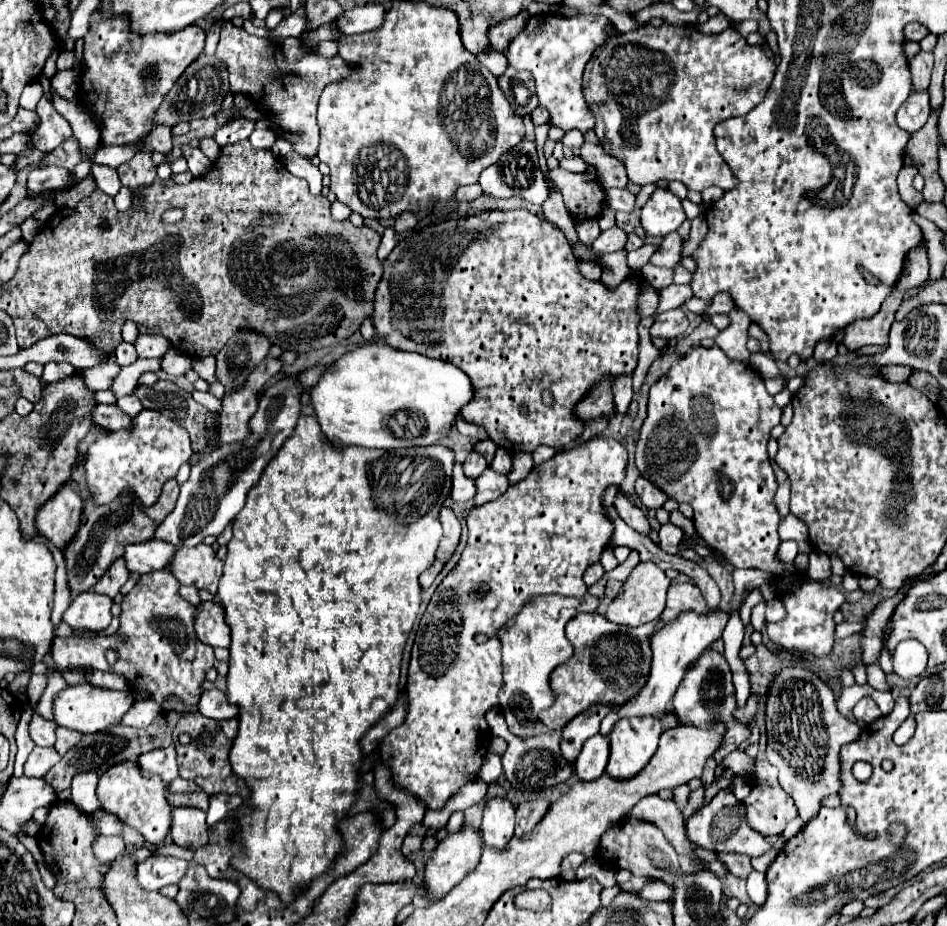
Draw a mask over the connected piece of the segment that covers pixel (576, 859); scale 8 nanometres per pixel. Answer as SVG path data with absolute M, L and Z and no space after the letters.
M569 854L569 856L565 856L563 862L561 862L561 870L577 870L583 860L585 860L583 854Z

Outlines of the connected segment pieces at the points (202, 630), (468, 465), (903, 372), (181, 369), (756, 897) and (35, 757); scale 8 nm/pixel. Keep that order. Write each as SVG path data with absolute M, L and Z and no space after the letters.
M213 600L201 602L197 606L195 632L197 632L197 638L203 644L209 644L213 648L215 646L229 648L229 644L231 644L229 624L223 618L223 608L217 602L213 602Z
M471 452L471 454L467 456L465 464L463 464L463 470L465 470L465 476L477 478L477 476L481 476L481 474L487 470L487 460L485 460L481 454Z
M883 366L883 368L879 368L879 376L883 376L883 380L891 380L891 382L907 382L911 374L913 374L913 368L907 368L907 366Z
M171 347L163 356L161 366L167 368L167 374L181 376L191 370L191 358L187 354L183 354L183 352L179 352L179 350Z
M751 872L747 878L747 892L749 898L755 906L763 904L763 900L767 898L767 882L765 882L765 874L761 872Z
M35 746L25 762L25 774L31 778L43 778L55 762L59 762L61 756L55 752L55 748L39 748Z

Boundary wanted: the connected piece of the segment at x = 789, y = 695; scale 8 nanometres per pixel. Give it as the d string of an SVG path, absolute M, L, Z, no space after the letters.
M783 668L773 680L767 698L767 760L779 770L779 782L791 794L799 818L807 824L821 808L823 798L839 794L839 750L859 738L861 726L839 714L831 688L805 668Z

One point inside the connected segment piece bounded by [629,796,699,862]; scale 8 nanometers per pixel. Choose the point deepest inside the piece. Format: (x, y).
(663, 813)

